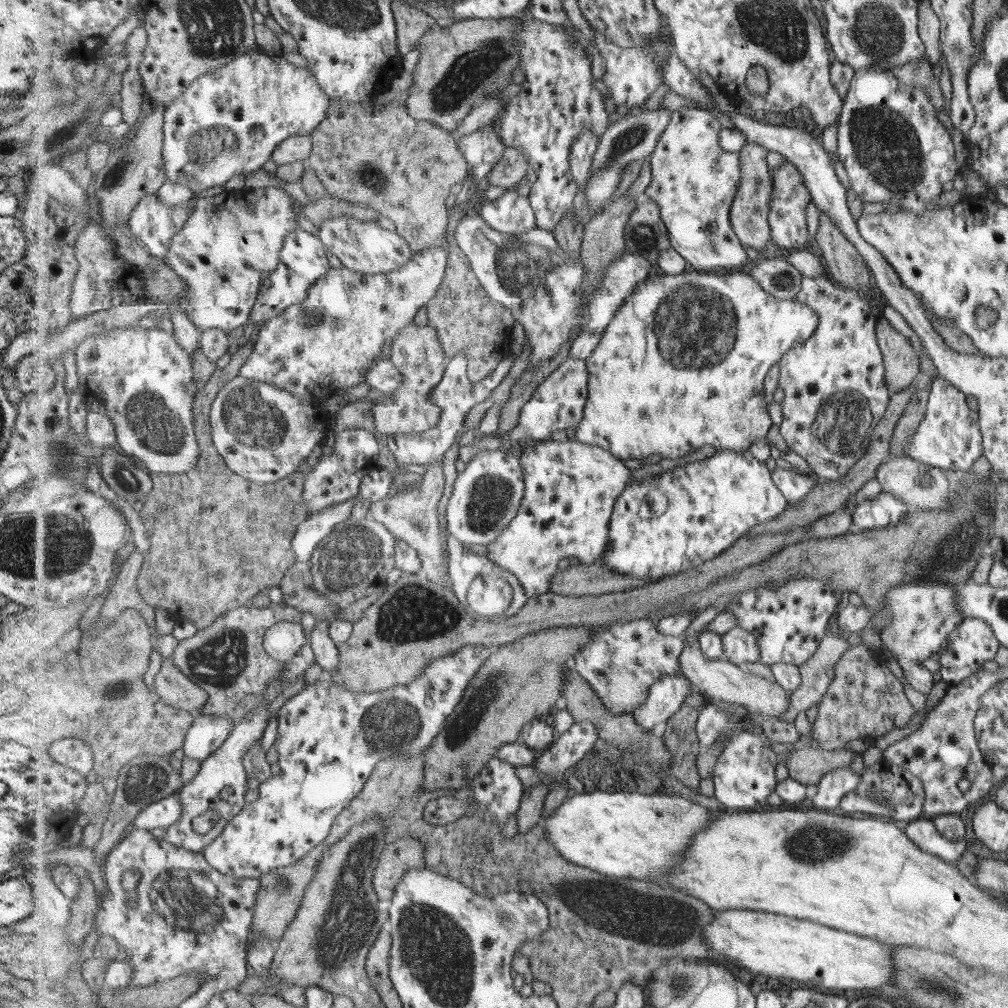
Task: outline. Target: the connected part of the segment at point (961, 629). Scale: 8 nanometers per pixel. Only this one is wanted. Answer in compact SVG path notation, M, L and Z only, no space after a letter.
M964 618L964 620L958 625L958 628L946 636L944 643L945 649L939 652L938 656L938 663L941 665L938 670L941 676L940 680L948 685L954 685L961 679L966 679L967 675L979 669L983 662L993 659L999 646L998 640L992 634L991 628L989 628L983 620L975 618Z

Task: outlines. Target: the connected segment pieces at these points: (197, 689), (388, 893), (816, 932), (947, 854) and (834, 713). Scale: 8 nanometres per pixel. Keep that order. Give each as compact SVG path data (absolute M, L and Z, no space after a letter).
M173 657L162 662L154 679L154 690L169 705L187 710L195 718L209 700L209 693L183 673Z
M405 835L386 847L374 875L374 888L380 899L392 899L407 872L425 869L425 850L425 843L413 835Z
M729 909L705 926L705 941L715 954L739 960L753 974L800 980L837 990L879 990L893 984L891 945L810 920L755 910Z
M920 817L907 821L905 828L907 838L911 839L923 851L929 854L938 855L943 861L956 866L955 862L961 856L965 849L965 841L953 842L941 836L934 827L931 819L928 817Z
M855 644L836 666L836 676L819 704L813 724L812 746L825 750L841 750L848 742L865 737L877 738L892 729L902 729L911 720L913 712L903 696L901 682L889 672L889 666L877 652Z

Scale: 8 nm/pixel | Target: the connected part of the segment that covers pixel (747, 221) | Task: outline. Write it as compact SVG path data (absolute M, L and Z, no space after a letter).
M748 142L740 151L742 183L738 193L734 195L734 204L731 205L731 222L734 224L740 242L757 251L765 248L769 241L772 241L769 213L771 213L771 197L774 196L774 180L767 164L768 152L765 147Z

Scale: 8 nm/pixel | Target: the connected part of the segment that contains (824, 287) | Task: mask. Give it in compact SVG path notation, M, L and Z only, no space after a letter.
M804 277L802 280L801 292L796 296L797 300L805 303L809 308L813 309L815 313L819 315L819 326L815 334L808 338L806 341L799 342L795 345L795 348L787 351L785 357L783 357L779 362L780 376L779 376L779 388L781 388L785 394L782 402L782 413L783 420L780 426L780 434L782 438L786 441L786 444L791 450L799 453L813 469L814 476L816 476L820 481L839 481L841 477L847 476L847 473L851 472L851 469L855 468L861 457L865 453L865 448L871 443L871 437L873 437L873 431L879 425L879 419L887 407L887 401L889 401L889 388L887 388L886 382L886 370L883 363L883 358L881 352L879 352L879 340L877 340L877 323L879 316L875 316L875 308L871 308L869 300L866 300L864 294L856 289L845 289L835 282L826 277Z

